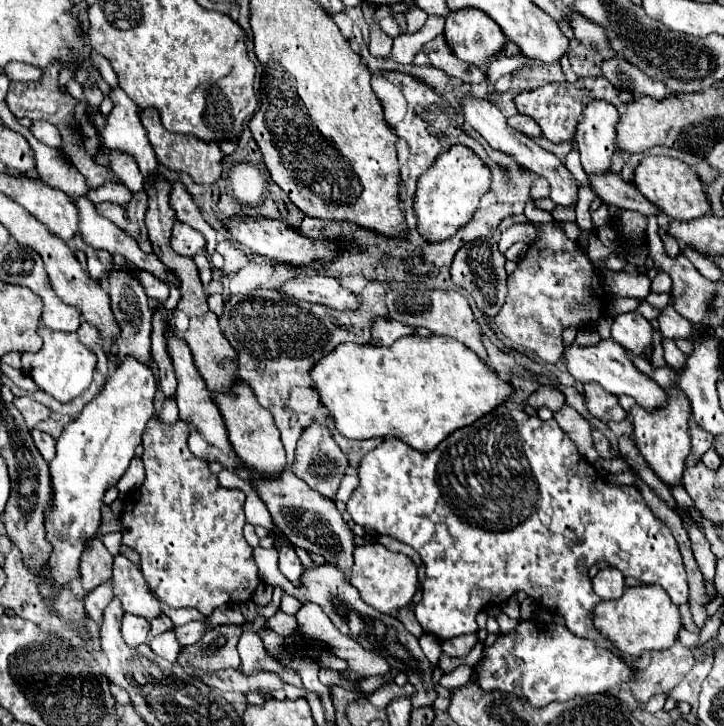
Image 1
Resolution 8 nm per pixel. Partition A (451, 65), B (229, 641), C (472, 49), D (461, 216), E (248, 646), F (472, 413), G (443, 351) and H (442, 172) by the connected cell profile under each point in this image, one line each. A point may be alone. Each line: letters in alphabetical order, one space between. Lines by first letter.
A
B
C
D H
E
F G

